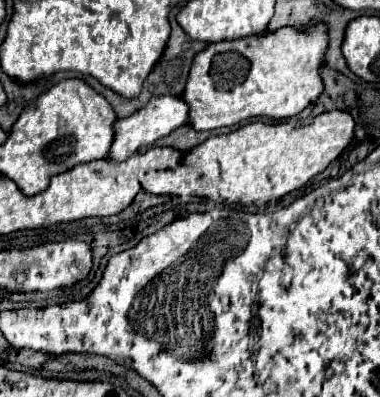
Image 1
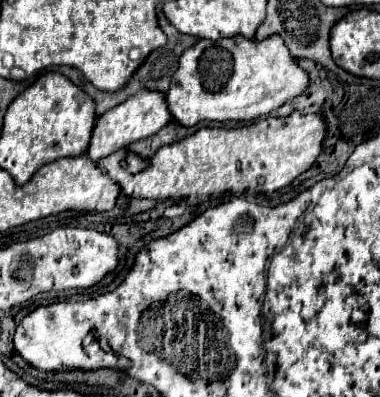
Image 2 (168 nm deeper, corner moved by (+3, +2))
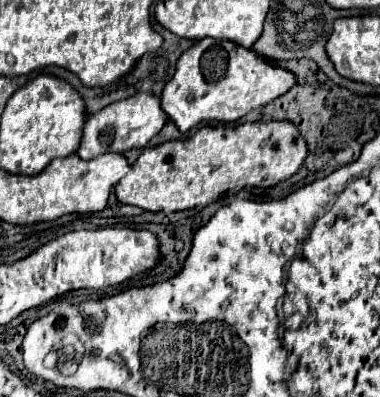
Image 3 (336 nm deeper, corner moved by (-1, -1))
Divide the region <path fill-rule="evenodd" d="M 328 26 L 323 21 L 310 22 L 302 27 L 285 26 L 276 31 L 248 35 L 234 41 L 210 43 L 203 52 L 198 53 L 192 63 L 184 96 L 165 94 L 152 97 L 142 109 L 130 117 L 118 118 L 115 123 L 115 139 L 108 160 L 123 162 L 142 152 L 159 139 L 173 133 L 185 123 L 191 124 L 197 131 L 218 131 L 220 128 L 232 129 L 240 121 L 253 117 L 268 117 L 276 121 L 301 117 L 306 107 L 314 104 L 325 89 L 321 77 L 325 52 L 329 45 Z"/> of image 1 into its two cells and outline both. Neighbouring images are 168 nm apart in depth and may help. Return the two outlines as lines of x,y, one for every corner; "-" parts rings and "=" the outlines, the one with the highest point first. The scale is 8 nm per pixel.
318,21
302,27
285,26
234,41
210,43
194,58
184,89
184,100
190,110
188,123
193,129
204,132
232,129
240,121
253,117
268,117
276,121
301,117
305,108
314,104
325,89
321,69
324,67
329,41
327,24
=
165,94
152,97
142,109
136,110
130,117
118,118
115,123
115,139
112,142
111,150
108,150
108,160
123,162
136,155
137,152
154,146
159,139
188,123
189,113
189,105
184,100
184,96

